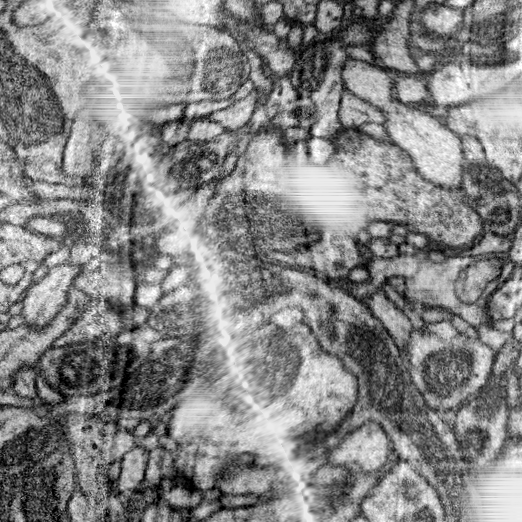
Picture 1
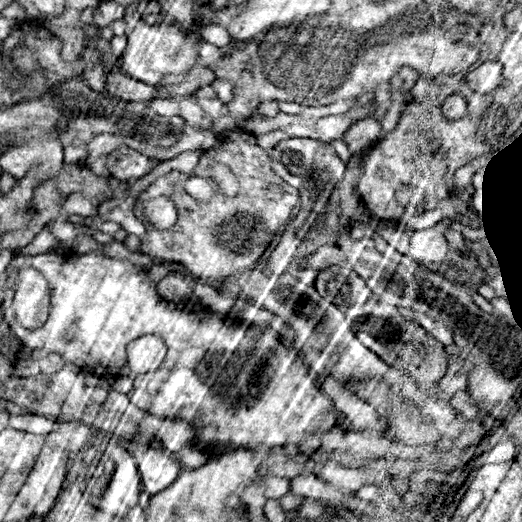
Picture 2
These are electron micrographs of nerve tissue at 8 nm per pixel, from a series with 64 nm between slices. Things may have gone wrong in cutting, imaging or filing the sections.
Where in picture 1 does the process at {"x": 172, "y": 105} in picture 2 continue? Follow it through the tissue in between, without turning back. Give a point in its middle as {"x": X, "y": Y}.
{"x": 356, "y": 111}

